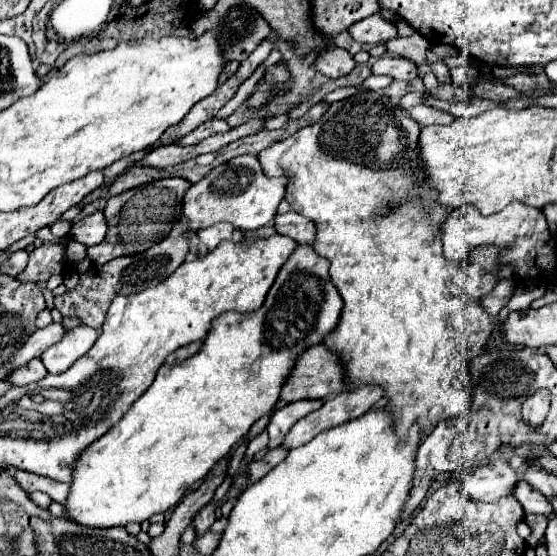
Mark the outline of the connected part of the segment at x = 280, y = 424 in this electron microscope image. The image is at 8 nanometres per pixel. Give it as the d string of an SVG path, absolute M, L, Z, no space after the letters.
M316 399L316 401L294 401L294 403L288 403L288 405L280 407L278 411L274 411L274 415L272 415L272 419L270 419L268 427L266 427L268 433L270 433L268 449L278 447L278 445L282 443L284 435L290 431L290 427L292 427L298 419L302 419L302 417L306 417L308 413L320 409L322 403L324 403L324 401L320 401L320 399Z

